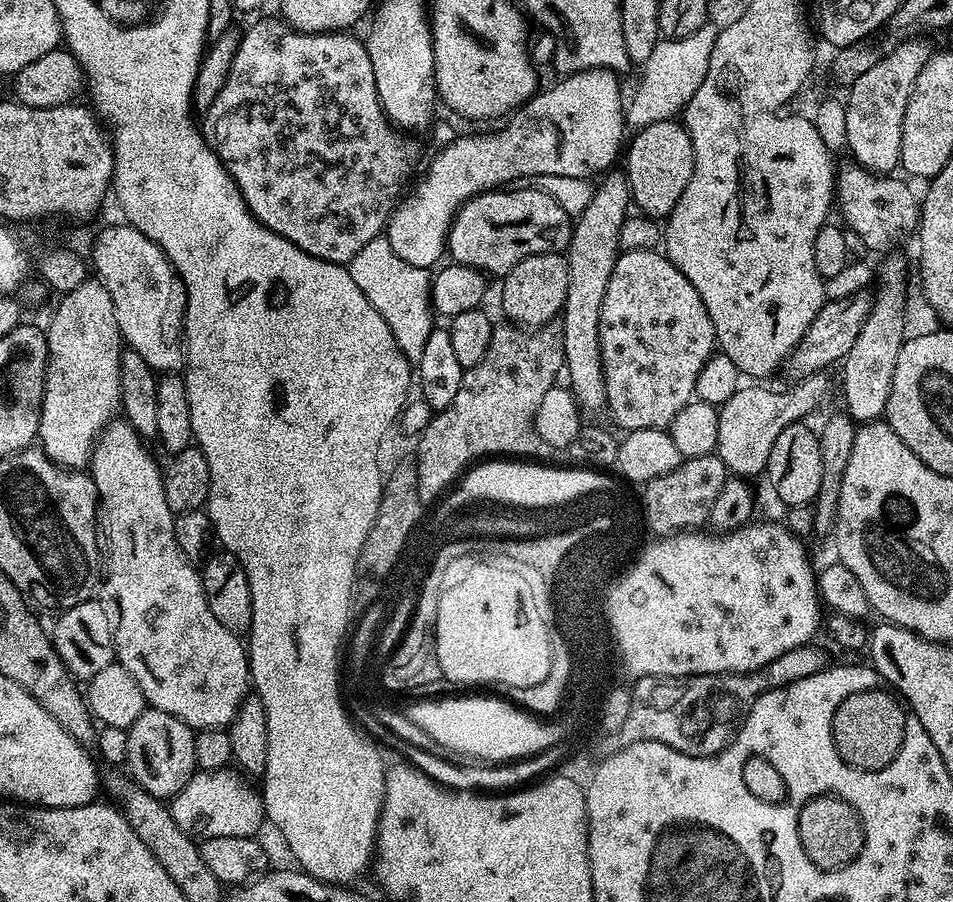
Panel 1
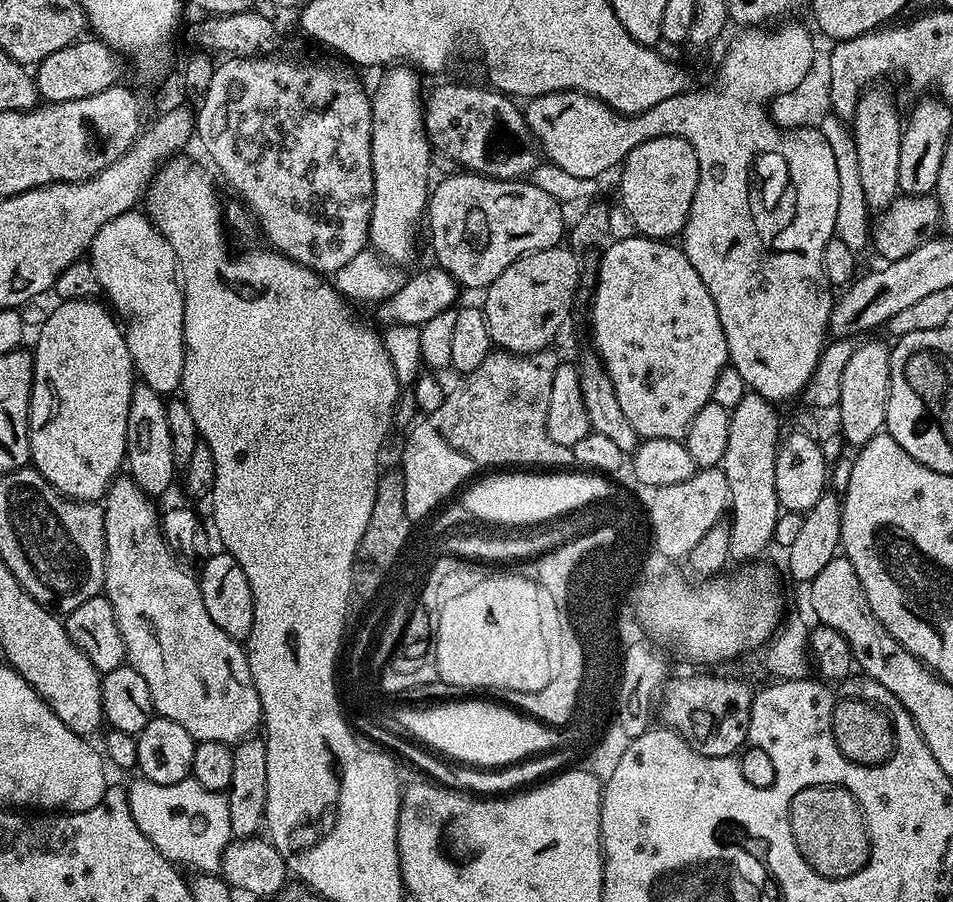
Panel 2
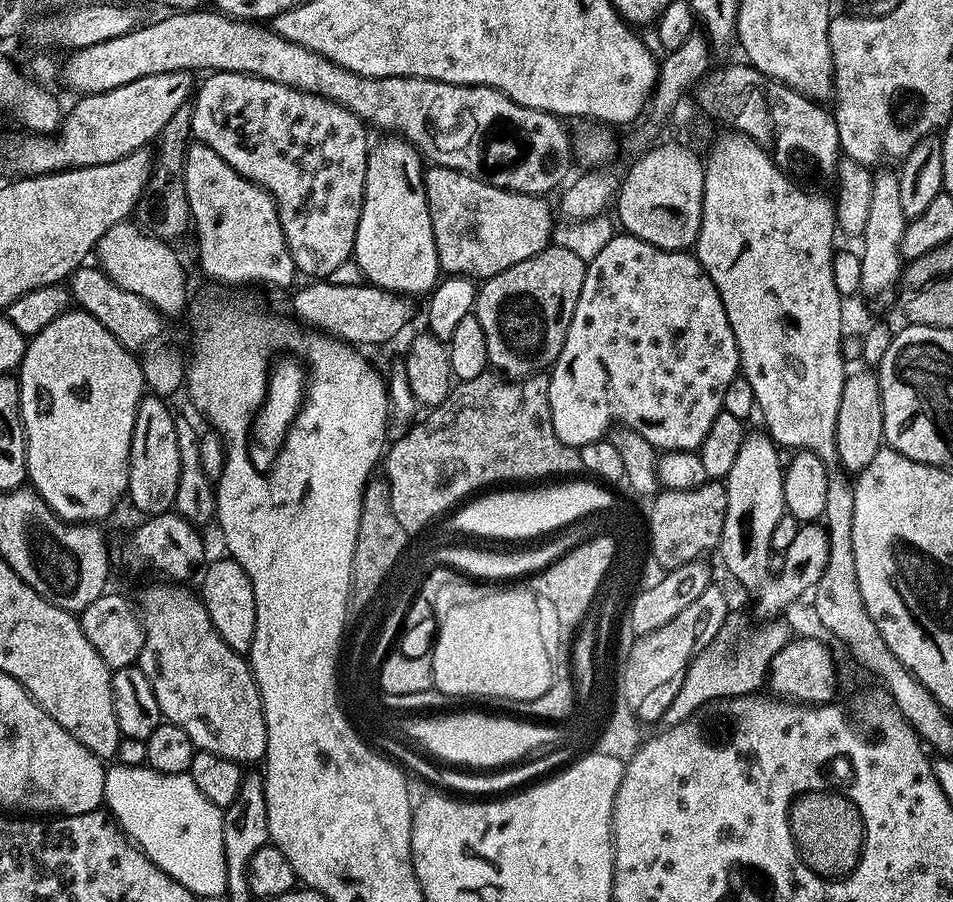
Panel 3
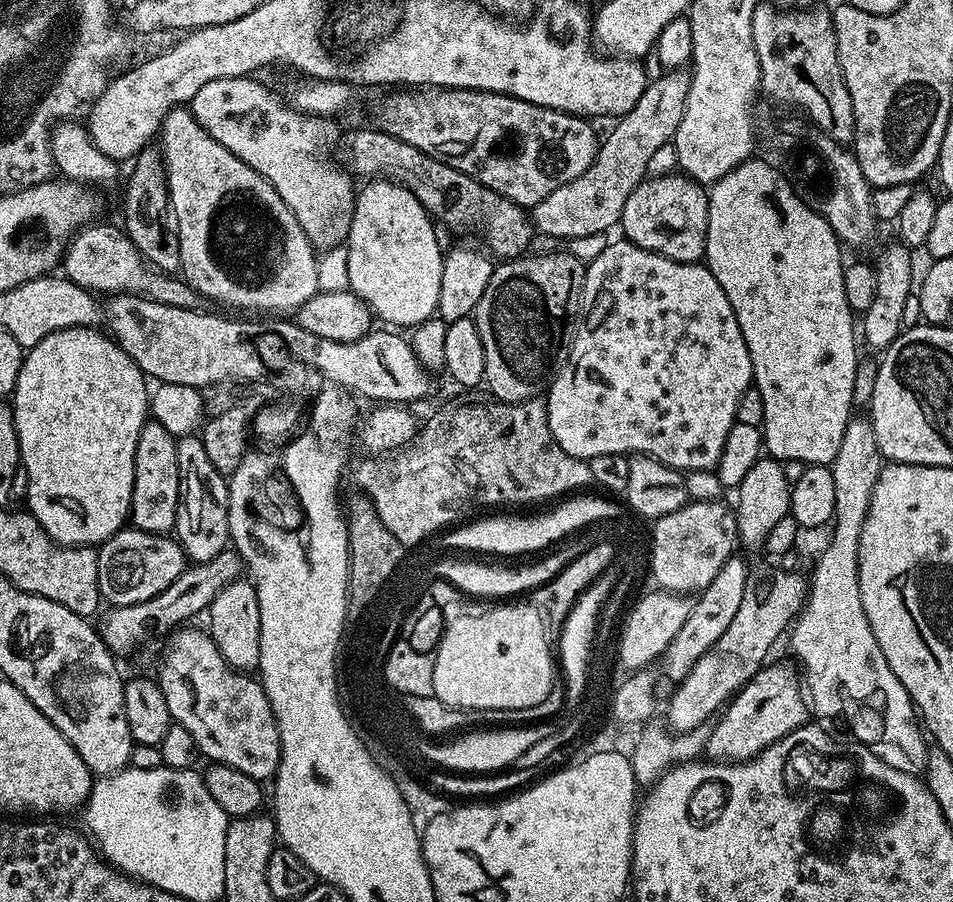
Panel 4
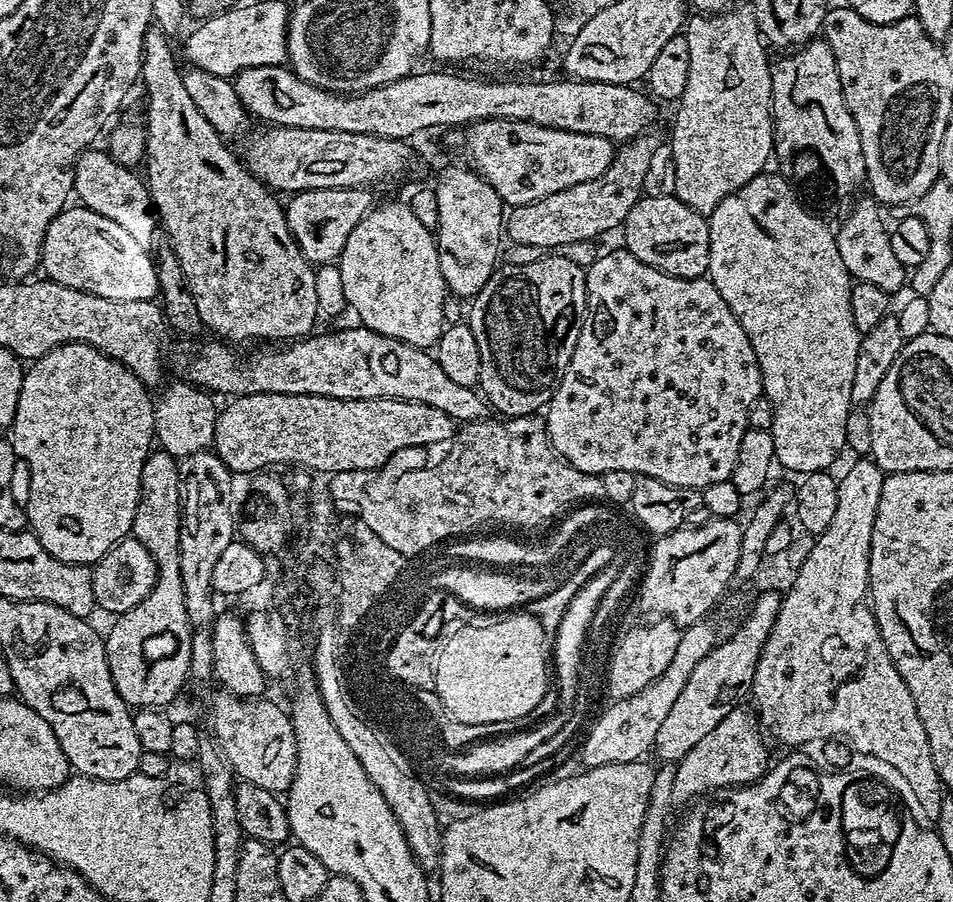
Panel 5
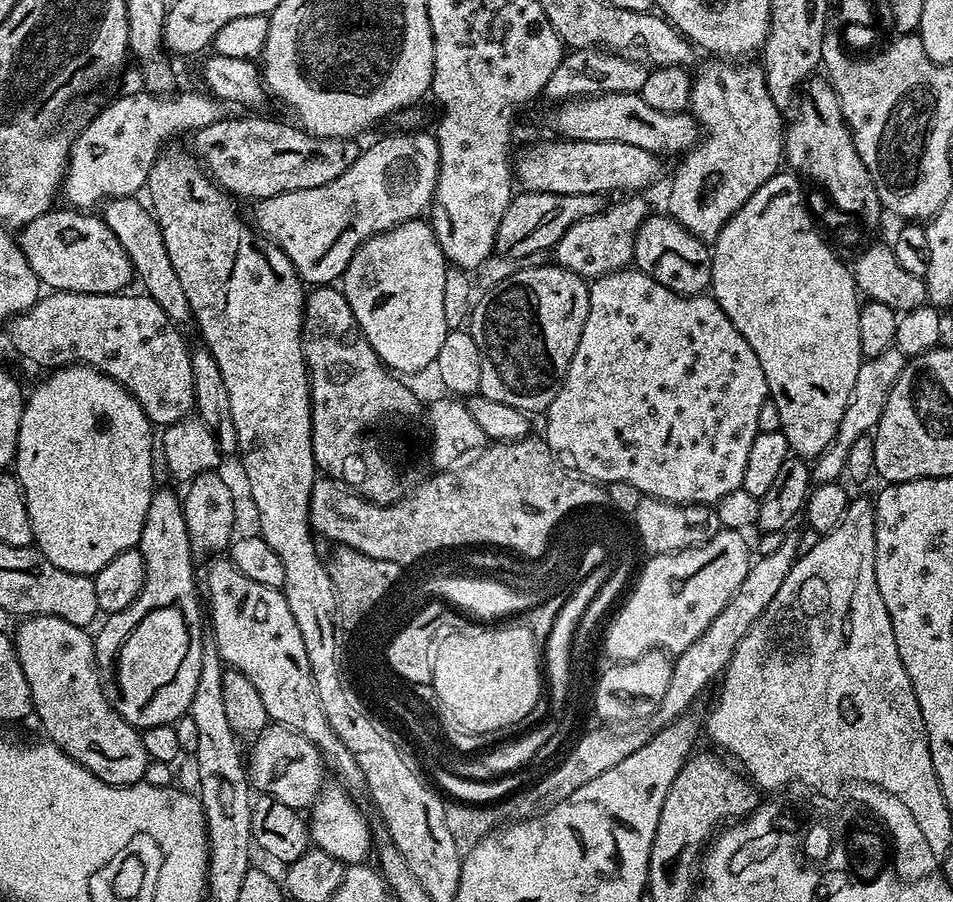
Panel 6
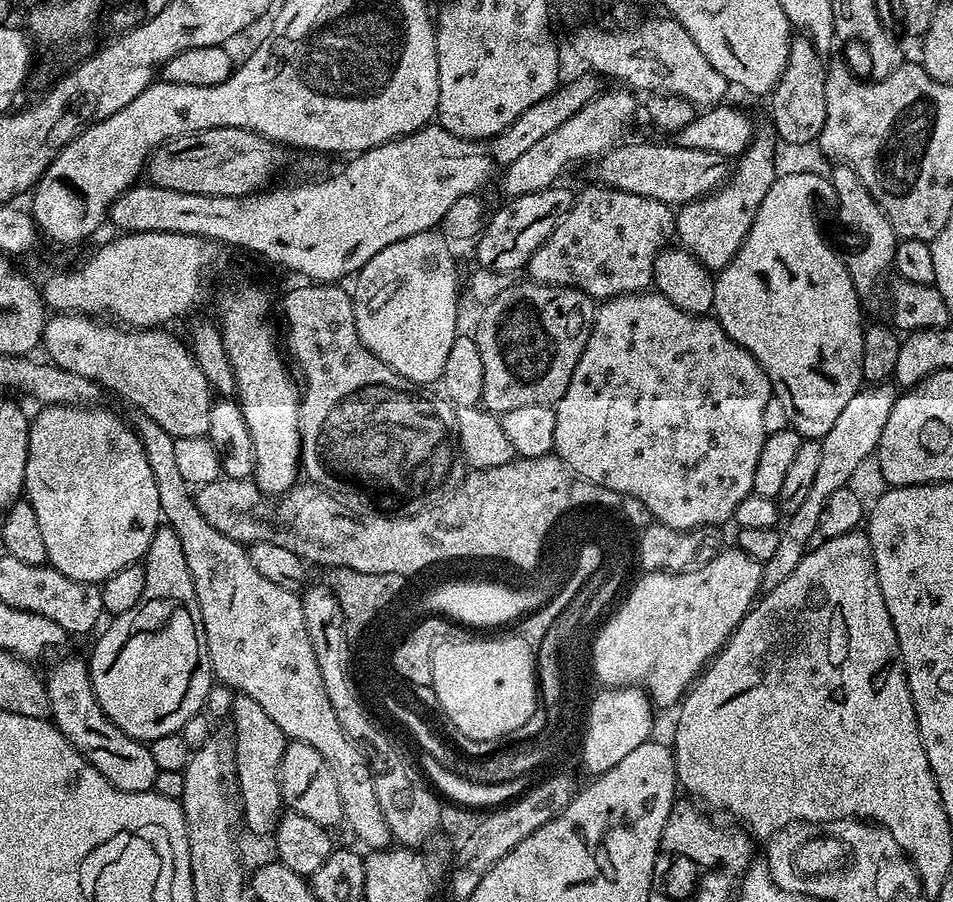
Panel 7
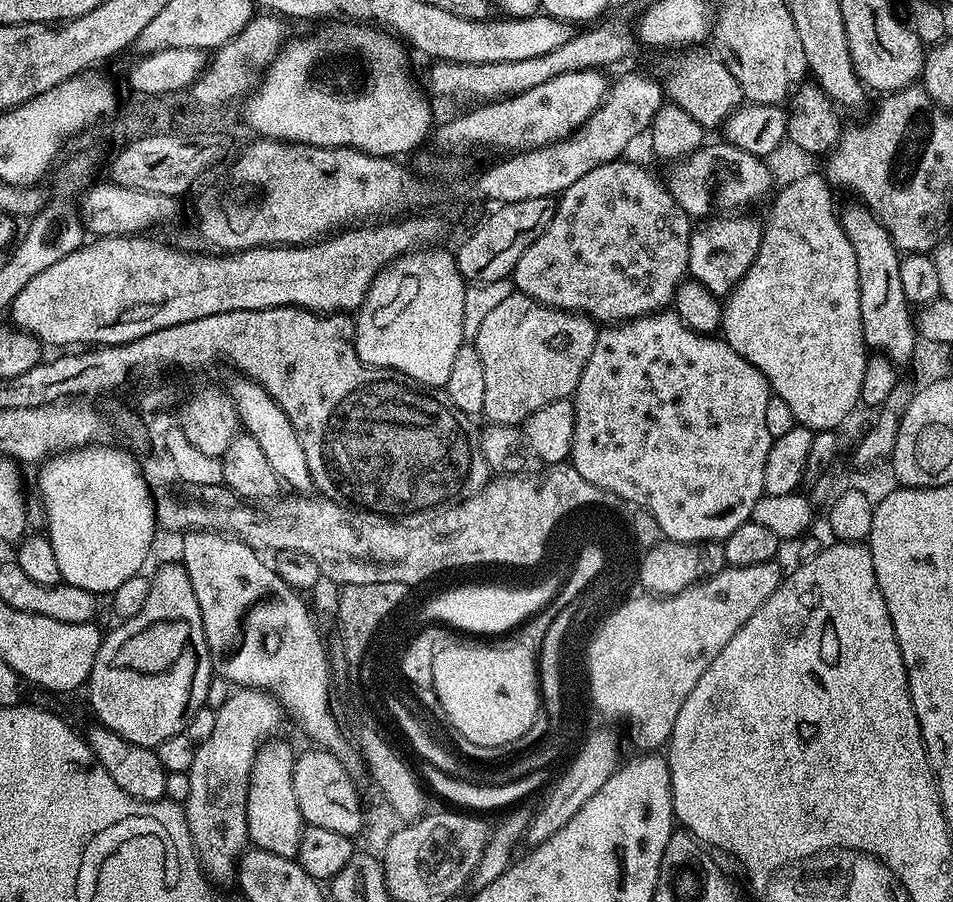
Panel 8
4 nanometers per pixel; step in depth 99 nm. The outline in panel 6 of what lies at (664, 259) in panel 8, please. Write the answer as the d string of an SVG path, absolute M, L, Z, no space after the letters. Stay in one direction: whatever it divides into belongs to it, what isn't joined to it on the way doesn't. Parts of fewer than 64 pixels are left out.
M640 194L625 195L617 199L620 200L617 204L609 203L599 212L574 222L574 226L570 226L570 230L566 230L566 234L562 234L562 238L556 243L555 263L585 278L605 276L629 267L633 263L634 238L644 219L650 215L650 208L642 197Z

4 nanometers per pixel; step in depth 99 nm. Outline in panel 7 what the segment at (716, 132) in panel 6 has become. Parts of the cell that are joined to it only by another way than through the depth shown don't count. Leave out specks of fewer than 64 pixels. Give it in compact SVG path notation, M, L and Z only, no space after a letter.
M757 135L753 139L752 145L735 161L734 171L727 183L707 198L679 205L675 213L675 235L678 237L679 247L698 258L698 262L702 262L706 269L719 270L732 263L732 259L744 245L750 226L754 222L754 214L758 214L758 206L762 206L762 198L766 198L770 186L774 186L778 175L777 141L769 136Z

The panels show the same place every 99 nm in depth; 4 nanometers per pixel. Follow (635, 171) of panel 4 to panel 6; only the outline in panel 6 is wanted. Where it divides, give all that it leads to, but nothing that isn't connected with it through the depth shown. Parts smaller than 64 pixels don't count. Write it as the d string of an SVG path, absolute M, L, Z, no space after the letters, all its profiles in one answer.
M521 191L513 195L510 206L506 206L506 214L502 214L502 222L496 235L495 255L523 258L539 251L547 253L555 249L556 243L582 218L599 212L605 207L604 196L594 194L550 194L549 192Z

